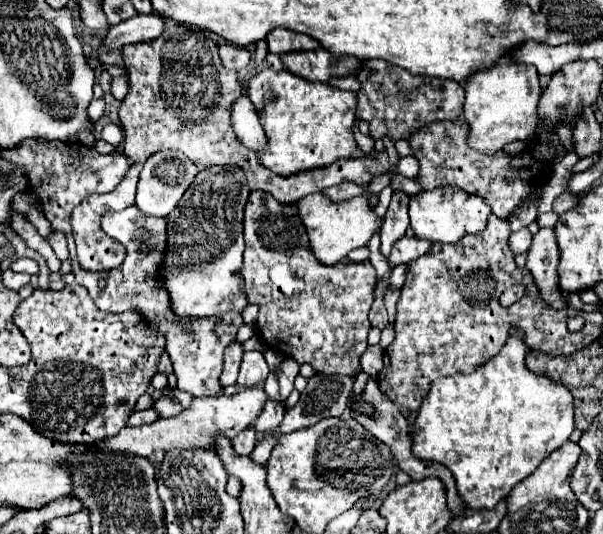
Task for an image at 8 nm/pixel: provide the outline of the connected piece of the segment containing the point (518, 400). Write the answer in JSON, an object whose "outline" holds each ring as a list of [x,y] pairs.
{"outline":[[[511,329],[505,347],[495,357],[487,359],[479,369],[475,369],[475,373],[435,379],[417,411],[411,431],[411,453],[423,461],[445,465],[453,473],[459,497],[469,509],[493,509],[519,481],[529,477],[547,455],[567,443],[569,435],[573,433],[571,393],[563,385],[531,373],[525,365],[527,351],[529,349],[523,343],[523,331]]]}

